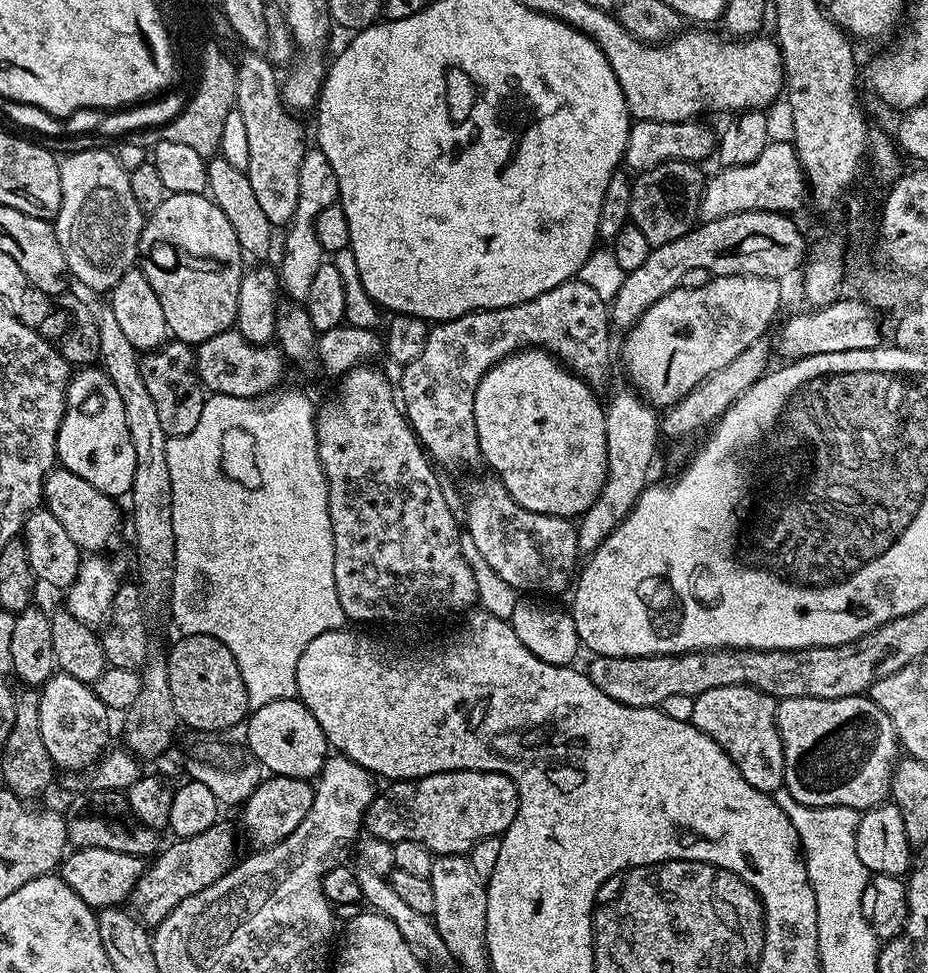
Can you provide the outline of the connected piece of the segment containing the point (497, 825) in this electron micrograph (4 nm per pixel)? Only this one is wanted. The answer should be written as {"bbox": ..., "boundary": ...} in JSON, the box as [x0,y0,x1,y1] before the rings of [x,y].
{"bbox":[363,772,520,856],"boundary":[[[439,772],[438,774],[430,774],[429,776],[421,776],[418,780],[398,780],[387,785],[388,789],[381,791],[374,799],[368,811],[364,813],[363,827],[366,829],[367,835],[377,836],[391,844],[398,842],[422,842],[422,846],[426,846],[436,856],[462,856],[471,853],[472,848],[482,838],[487,836],[504,835],[504,832],[514,822],[514,818],[518,814],[518,806],[520,805],[520,795],[514,786],[514,782],[508,776],[503,776],[500,772]]]}

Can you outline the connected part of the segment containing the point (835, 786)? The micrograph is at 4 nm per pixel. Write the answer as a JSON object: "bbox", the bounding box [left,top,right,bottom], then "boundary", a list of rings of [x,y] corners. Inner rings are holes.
{"bbox":[776,695,898,810],"boundary":[[[867,695],[847,696],[846,698],[790,698],[781,699],[776,705],[776,725],[782,738],[782,750],[784,751],[784,787],[798,802],[802,802],[807,808],[825,808],[826,806],[846,806],[857,810],[875,808],[889,799],[892,790],[892,772],[896,769],[898,759],[898,741],[896,731],[890,722],[890,718]]]}

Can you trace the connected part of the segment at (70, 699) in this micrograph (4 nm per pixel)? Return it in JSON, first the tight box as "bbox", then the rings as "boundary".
{"bbox":[38,670,110,772],"boundary":[[[59,670],[39,689],[38,703],[42,718],[42,742],[50,753],[53,765],[57,769],[69,768],[72,772],[91,769],[100,761],[100,757],[109,751],[108,716],[110,710],[96,696],[89,685],[70,678],[70,674]]]}

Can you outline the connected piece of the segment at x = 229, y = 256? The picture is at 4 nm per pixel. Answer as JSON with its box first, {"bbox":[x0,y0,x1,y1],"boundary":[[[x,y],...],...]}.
{"bbox":[138,194,246,346],"boundary":[[[169,194],[158,210],[147,213],[138,250],[139,271],[144,273],[150,286],[154,286],[154,294],[158,294],[158,302],[162,302],[162,314],[166,314],[169,333],[175,339],[195,346],[235,325],[240,279],[245,274],[246,264],[243,264],[230,218],[222,214],[211,198],[204,194]]]}

